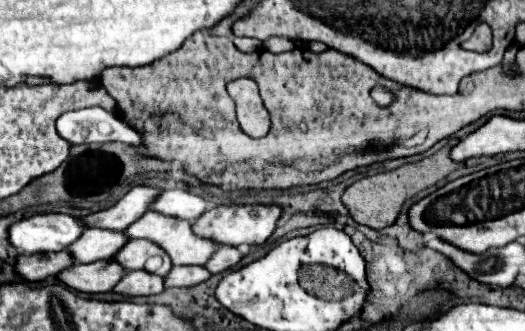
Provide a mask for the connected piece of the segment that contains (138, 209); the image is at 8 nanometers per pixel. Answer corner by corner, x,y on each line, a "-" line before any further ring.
134,186
120,202
116,202
114,206
88,214
84,218
84,222
88,226
96,226
96,228
112,228
112,230
124,230
128,228
128,224
134,224
140,216
144,216
146,210
152,208
152,200
156,200
156,196
160,196
162,190
152,188
152,186

